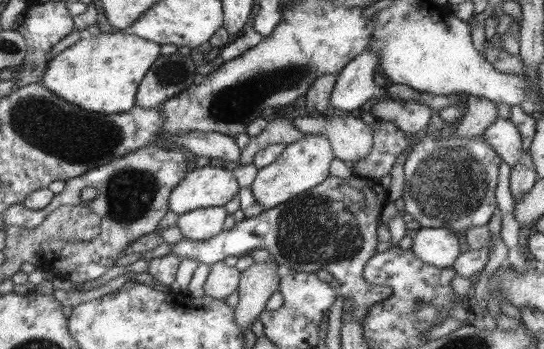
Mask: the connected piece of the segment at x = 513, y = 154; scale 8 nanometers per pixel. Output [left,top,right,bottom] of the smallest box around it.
[483,119,523,167]

